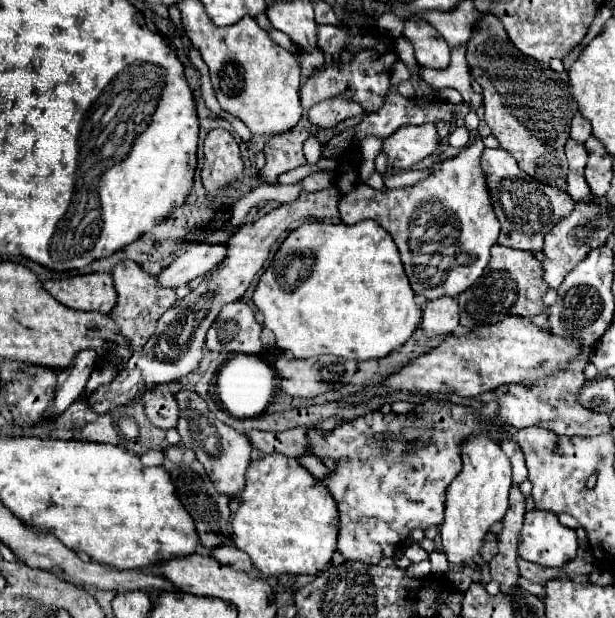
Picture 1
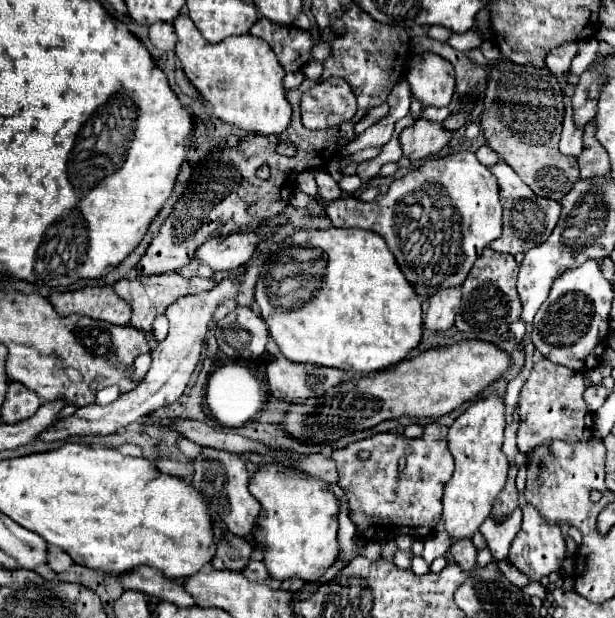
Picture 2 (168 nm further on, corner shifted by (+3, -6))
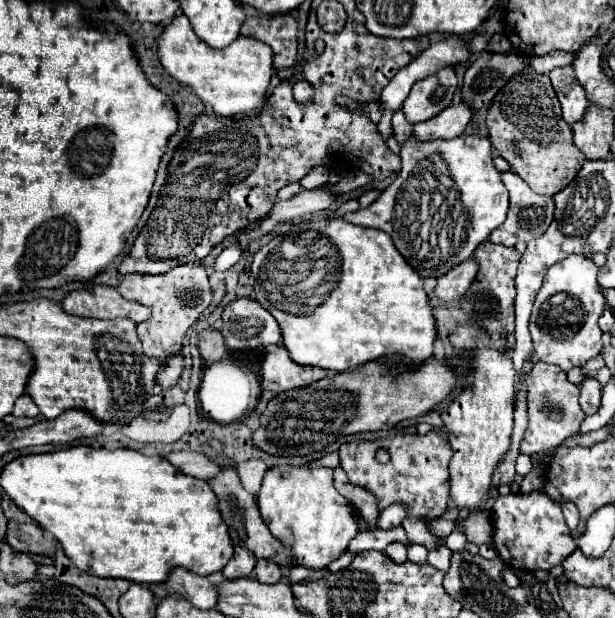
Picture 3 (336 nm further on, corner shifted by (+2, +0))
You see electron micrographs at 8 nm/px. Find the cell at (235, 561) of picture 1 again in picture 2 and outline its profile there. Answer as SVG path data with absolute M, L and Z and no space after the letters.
M258 558L250 560L250 564L246 566L246 570L242 570L242 574L244 574L250 582L266 582L266 580L270 578L266 566L264 566L262 560L258 560Z

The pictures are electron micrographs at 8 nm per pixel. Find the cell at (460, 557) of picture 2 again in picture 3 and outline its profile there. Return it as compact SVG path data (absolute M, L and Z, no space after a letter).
M439 546L439 548L435 548L435 550L429 552L427 562L429 562L431 566L435 566L435 568L439 568L439 570L445 572L445 570L449 568L451 556L453 556L453 552L451 552L447 546Z

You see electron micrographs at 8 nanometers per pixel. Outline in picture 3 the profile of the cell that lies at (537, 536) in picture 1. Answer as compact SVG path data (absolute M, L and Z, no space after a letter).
M533 490L529 494L509 494L499 496L491 510L493 526L495 526L495 548L499 558L515 570L535 572L535 570L551 570L561 564L571 550L577 548L575 538L571 536L561 508L543 492Z

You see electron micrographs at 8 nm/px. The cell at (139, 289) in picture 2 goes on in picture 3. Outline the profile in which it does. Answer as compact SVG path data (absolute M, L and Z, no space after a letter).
M183 264L159 276L127 274L119 284L119 294L127 300L137 300L139 304L151 308L153 316L137 324L137 335L142 344L143 354L149 358L165 358L167 354L179 352L183 346L185 332L197 322L197 318L211 304L211 288L207 272L197 264Z

